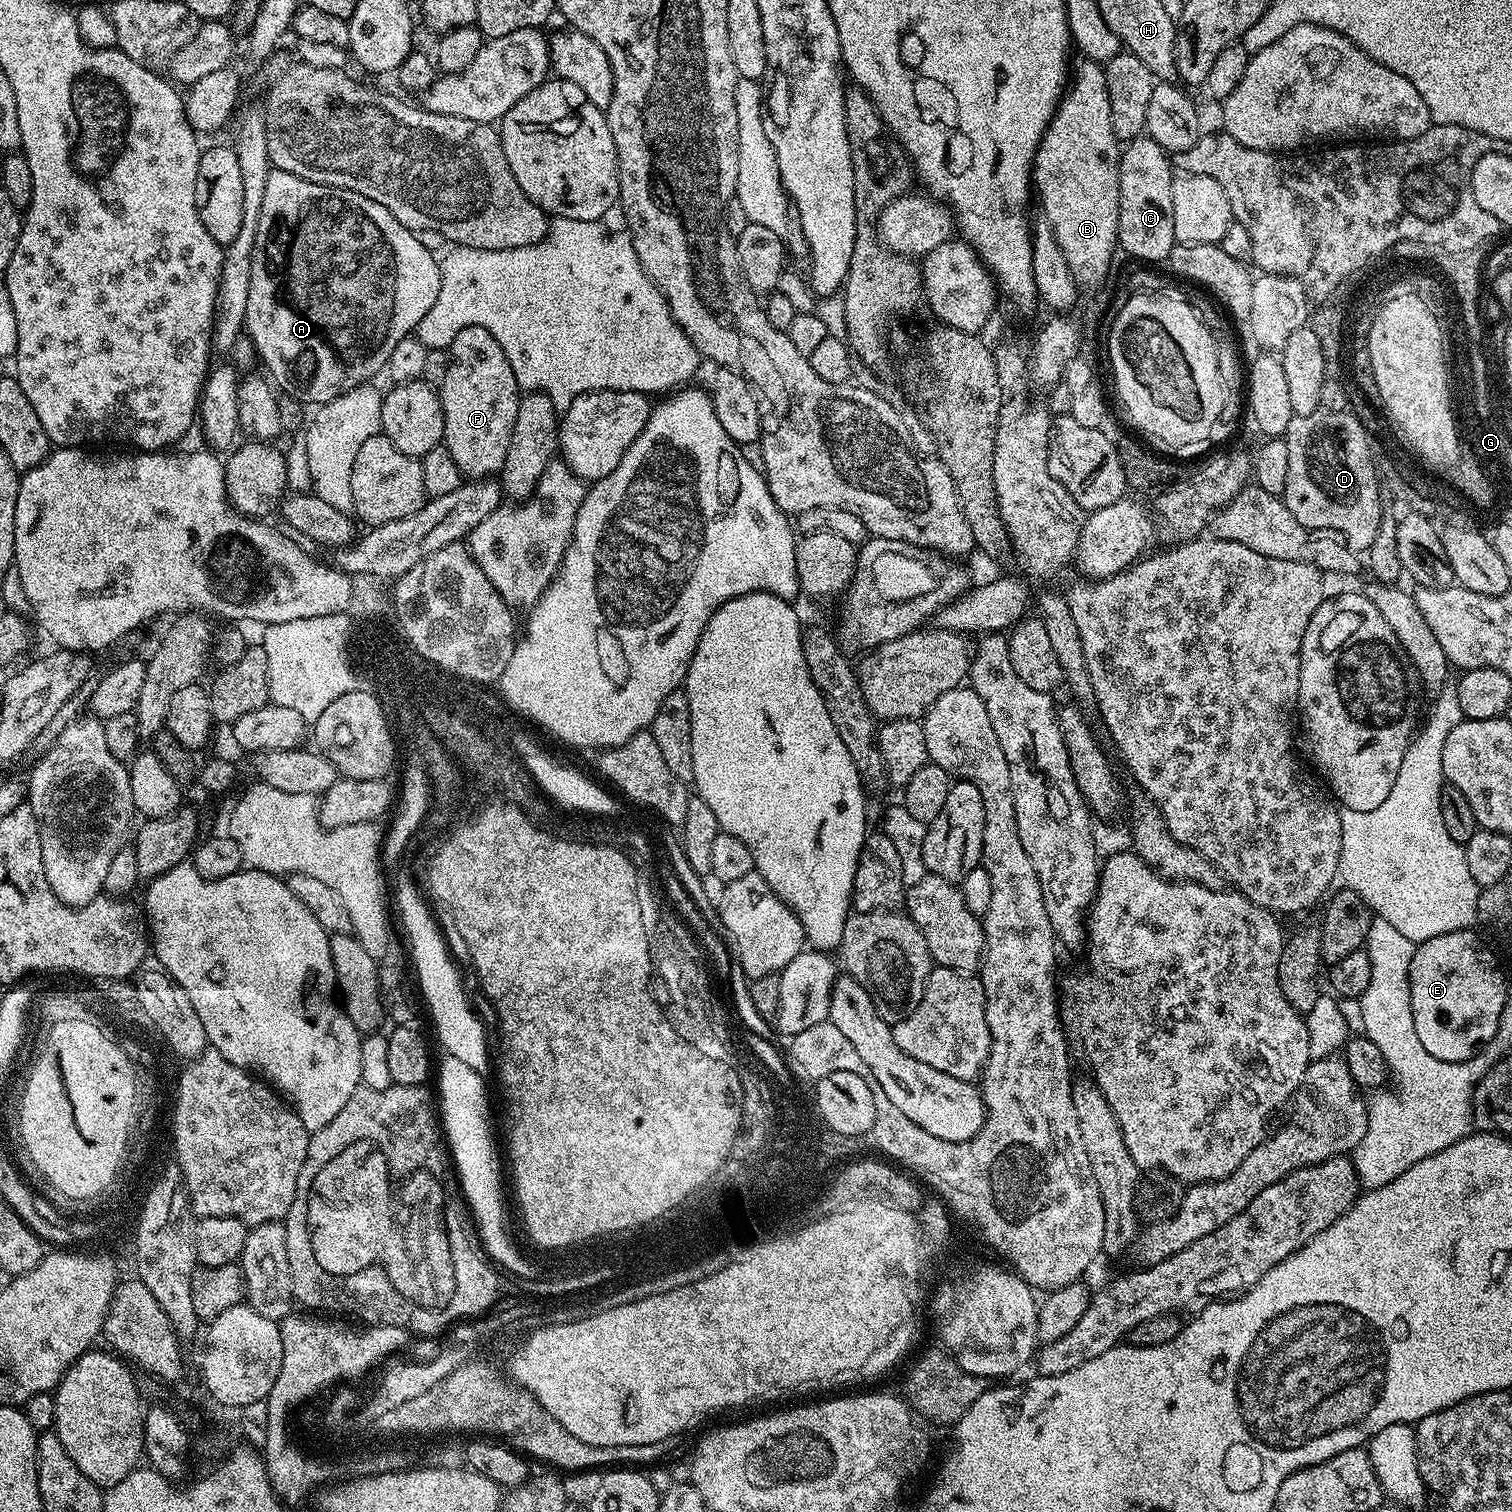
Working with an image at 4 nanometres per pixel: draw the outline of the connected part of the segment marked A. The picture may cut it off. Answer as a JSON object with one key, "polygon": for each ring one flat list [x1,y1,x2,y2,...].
{"polygon":[[269,171,266,194,262,194,262,214,258,214,258,234,252,255,250,294,246,298,244,328,247,339,251,340,256,347,259,363,268,367,267,375,271,377,275,387,281,393,295,396,305,405,319,406,359,388,361,384,375,381,375,376,379,372,381,375,387,369,390,354,394,354,394,346,398,346,402,338,413,335,416,324,422,322,422,318,426,318,426,310,434,306,434,298,438,298,439,289,440,266,437,257,430,250,426,250,426,246,422,246,419,235,412,229,402,226,402,222,398,222,398,218,394,218,394,214,390,214,386,206,362,194,354,194,354,190,315,184,289,172]]}

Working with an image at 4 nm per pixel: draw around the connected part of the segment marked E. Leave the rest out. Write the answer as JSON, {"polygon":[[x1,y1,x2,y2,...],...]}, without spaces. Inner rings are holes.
{"polygon":[[1465,930,1421,940,1415,945,1413,961,1410,962,1410,1006,1413,1007,1416,1040,1426,1046,1426,1054,1442,1062,1471,1060,1477,1052,1491,1044,1500,1025,1502,1010,1510,998,1497,953,1491,947,1488,949,1474,933,1475,931]]}

